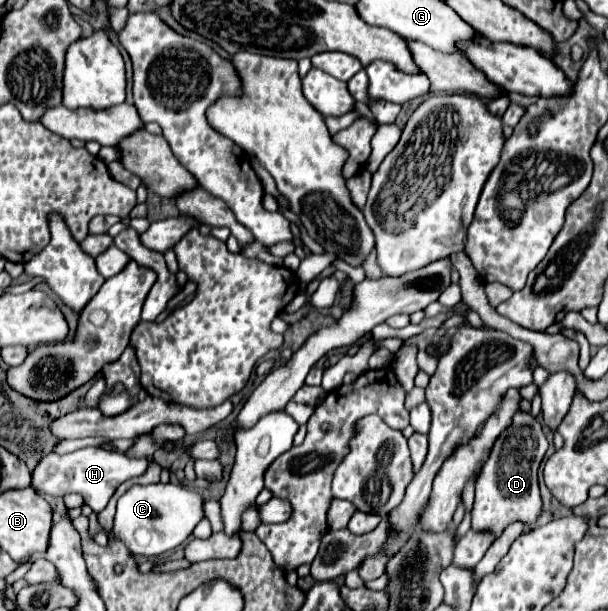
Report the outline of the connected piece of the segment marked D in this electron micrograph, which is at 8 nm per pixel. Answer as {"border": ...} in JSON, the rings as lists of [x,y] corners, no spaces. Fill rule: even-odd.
{"border":[[[517,410],[513,416],[513,422],[509,428],[537,428],[537,448],[535,442],[529,446],[527,442],[521,442],[515,446],[515,438],[511,438],[511,430],[505,430],[491,448],[491,454],[481,470],[481,476],[477,480],[475,490],[475,504],[473,504],[473,528],[475,530],[491,530],[499,536],[503,528],[511,520],[523,520],[523,524],[533,524],[541,514],[541,496],[537,486],[537,470],[539,464],[547,452],[547,438],[543,434],[541,424],[533,418],[531,412]]]}

